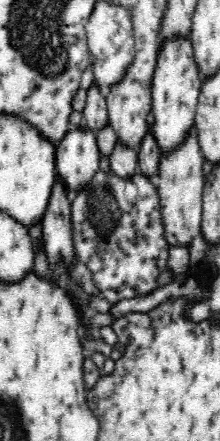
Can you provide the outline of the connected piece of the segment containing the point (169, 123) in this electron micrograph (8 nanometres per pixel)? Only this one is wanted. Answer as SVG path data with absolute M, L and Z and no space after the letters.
M189 37L174 38L162 43L157 57L151 85L151 114L154 117L152 133L162 158L166 156L166 152L170 152L169 150L179 147L186 135L189 135L190 128L195 126L196 107L204 78L200 76L200 67L195 62L193 51L193 44Z

